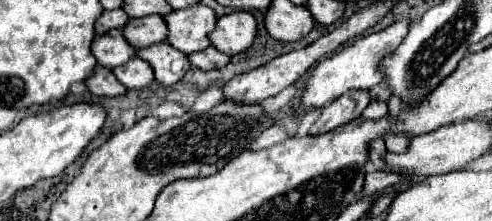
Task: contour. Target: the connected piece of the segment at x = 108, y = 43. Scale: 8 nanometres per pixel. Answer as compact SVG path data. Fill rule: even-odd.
M110 30L108 34L100 34L92 42L92 54L98 64L104 68L116 68L126 64L134 56L134 48L122 36L122 30Z

